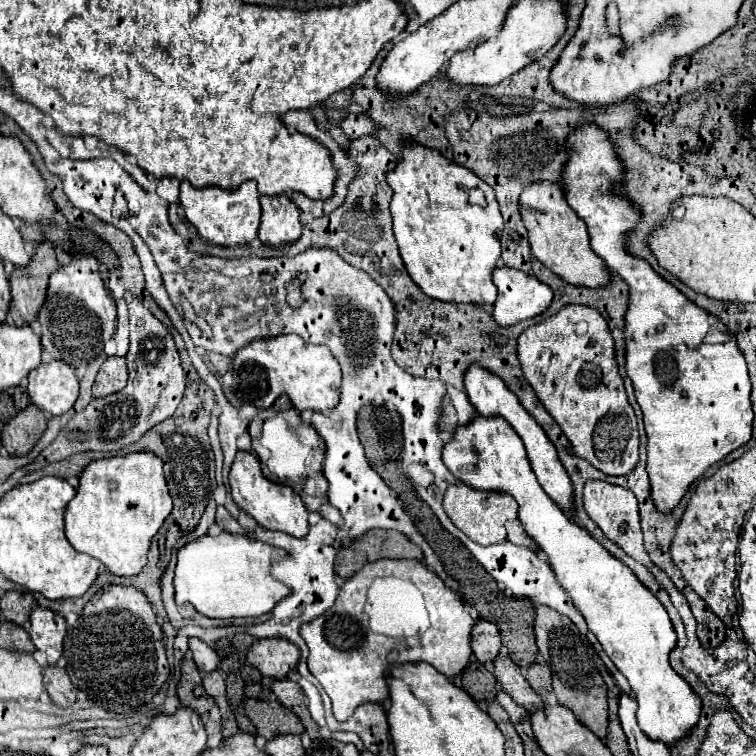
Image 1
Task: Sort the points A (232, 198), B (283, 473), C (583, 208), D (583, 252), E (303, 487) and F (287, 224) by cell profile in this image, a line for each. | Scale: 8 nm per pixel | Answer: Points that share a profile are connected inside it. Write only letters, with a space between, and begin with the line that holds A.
A
B E
C
D
F

